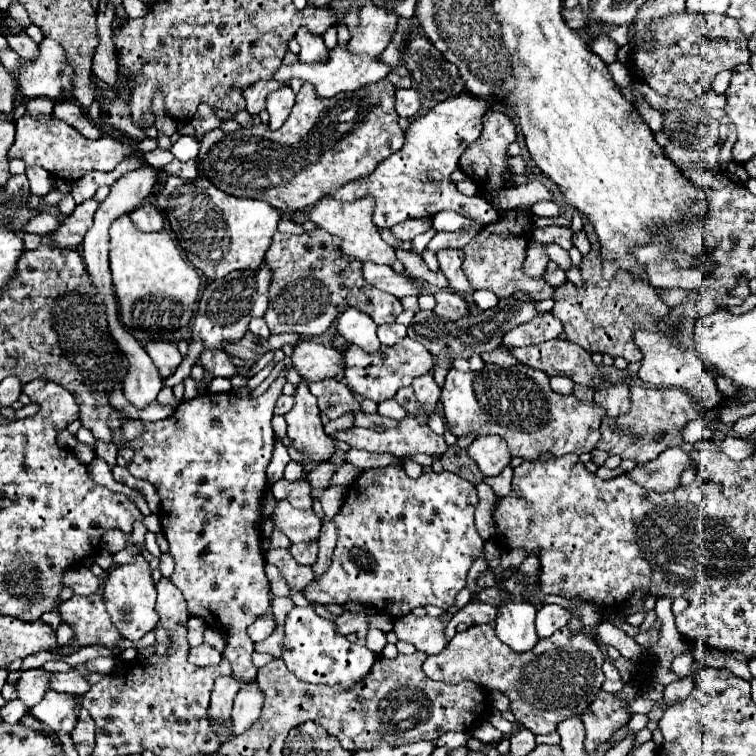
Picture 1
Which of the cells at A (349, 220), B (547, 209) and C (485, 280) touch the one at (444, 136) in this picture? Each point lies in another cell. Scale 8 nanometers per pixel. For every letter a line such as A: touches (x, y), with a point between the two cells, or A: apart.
A: touches (359, 198)
B: apart
C: touches (495, 220)

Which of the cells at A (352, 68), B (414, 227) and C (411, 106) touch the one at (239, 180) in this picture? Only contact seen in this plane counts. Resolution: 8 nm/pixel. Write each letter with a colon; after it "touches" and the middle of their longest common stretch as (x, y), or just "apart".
A: touches (342, 91)
B: apart
C: touches (394, 104)

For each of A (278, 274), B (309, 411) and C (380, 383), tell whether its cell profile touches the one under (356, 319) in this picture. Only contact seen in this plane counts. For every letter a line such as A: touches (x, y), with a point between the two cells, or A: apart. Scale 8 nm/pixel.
A: touches (361, 311)
B: apart
C: touches (364, 349)

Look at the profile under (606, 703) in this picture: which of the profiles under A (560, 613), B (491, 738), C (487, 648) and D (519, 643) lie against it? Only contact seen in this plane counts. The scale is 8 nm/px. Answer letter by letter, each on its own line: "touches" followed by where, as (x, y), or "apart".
A: apart
B: apart
C: touches (590, 702)
D: apart

